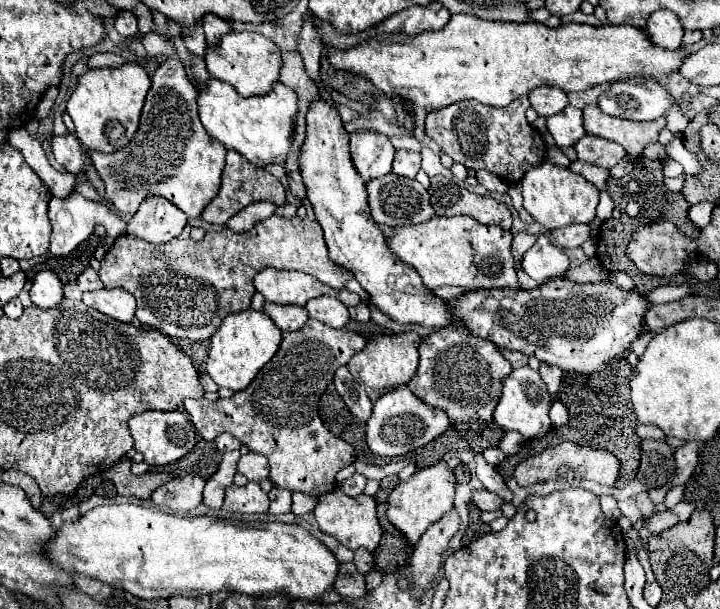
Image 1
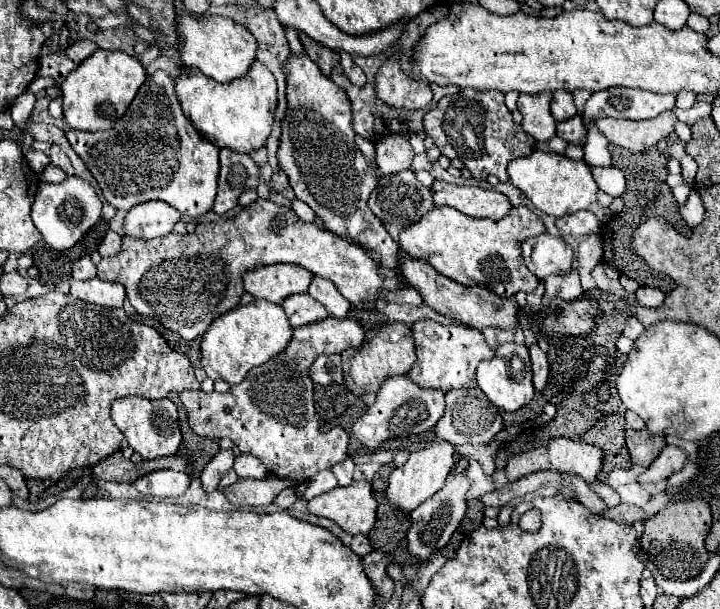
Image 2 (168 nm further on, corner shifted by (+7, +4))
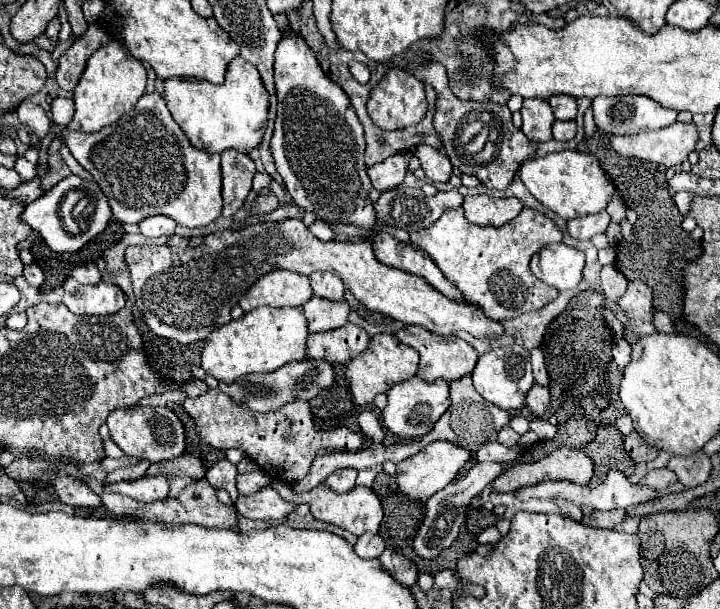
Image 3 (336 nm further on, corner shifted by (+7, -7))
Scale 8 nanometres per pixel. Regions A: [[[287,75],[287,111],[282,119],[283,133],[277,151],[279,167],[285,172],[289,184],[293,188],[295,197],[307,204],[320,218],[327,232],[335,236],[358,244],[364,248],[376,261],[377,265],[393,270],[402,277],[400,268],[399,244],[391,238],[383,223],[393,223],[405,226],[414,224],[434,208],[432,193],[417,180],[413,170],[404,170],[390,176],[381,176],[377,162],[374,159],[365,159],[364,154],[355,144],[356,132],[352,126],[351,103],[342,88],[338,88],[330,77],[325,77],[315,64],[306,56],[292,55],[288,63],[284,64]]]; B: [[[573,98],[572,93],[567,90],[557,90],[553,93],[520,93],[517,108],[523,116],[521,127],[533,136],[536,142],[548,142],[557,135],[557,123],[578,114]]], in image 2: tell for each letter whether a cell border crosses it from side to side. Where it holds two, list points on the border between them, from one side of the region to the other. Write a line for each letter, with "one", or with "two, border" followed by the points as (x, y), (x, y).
A: two, border (382, 176), (374, 185), (366, 202), (368, 209), (382, 223)
B: two, border (552, 93), (549, 111), (557, 122)

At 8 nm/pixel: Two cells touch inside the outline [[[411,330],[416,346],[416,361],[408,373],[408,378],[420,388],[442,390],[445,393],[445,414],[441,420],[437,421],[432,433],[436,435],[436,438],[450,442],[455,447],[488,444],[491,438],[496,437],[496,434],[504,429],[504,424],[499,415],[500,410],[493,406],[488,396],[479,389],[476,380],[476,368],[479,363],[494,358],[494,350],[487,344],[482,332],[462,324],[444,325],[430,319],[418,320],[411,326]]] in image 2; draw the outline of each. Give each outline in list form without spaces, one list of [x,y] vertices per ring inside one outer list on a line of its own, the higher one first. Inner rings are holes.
[[[430,319],[418,320],[411,330],[416,346],[416,361],[408,378],[414,384],[426,390],[442,390],[443,393],[478,387],[477,366],[483,360],[494,358],[494,350],[487,344],[482,332],[462,324],[444,325]]]
[[[479,387],[446,392],[444,402],[445,414],[441,420],[437,421],[432,433],[436,438],[450,442],[455,447],[488,444],[491,438],[496,437],[496,434],[504,429],[501,415],[499,415],[500,410],[493,406],[488,396],[485,396]]]

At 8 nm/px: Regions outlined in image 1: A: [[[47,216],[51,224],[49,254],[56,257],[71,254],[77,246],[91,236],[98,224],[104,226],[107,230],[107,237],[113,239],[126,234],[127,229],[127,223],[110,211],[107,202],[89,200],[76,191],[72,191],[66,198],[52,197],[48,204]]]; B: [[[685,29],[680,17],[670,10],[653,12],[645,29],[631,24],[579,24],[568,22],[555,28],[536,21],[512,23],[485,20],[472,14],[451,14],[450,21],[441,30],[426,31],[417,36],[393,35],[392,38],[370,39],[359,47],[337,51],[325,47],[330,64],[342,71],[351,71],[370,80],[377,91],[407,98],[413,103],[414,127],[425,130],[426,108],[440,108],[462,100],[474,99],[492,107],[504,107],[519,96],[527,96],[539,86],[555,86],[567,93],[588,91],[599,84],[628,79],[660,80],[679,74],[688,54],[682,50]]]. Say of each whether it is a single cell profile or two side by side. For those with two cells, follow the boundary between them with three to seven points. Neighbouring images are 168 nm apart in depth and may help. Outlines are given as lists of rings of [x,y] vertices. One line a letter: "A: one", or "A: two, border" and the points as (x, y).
A: one
B: two, border (645, 29), (648, 36), (658, 46), (667, 49), (679, 48)

